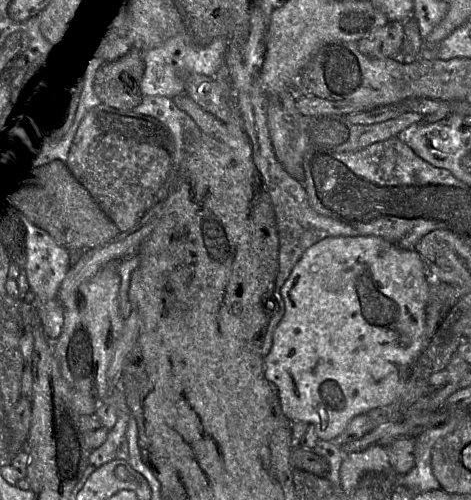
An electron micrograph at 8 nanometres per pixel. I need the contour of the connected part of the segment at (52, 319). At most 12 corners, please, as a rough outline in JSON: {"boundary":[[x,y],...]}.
{"boundary":[[27,216],[24,273],[43,329],[63,325],[58,291],[70,251]]}

